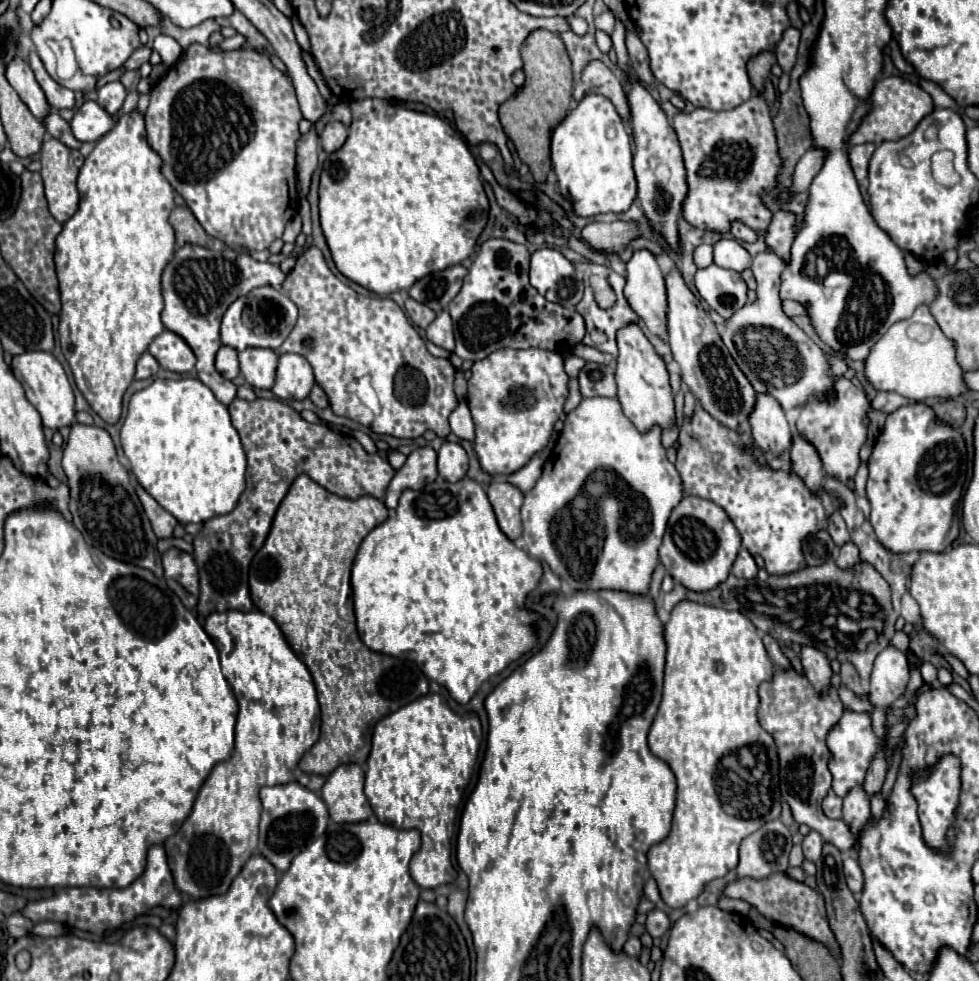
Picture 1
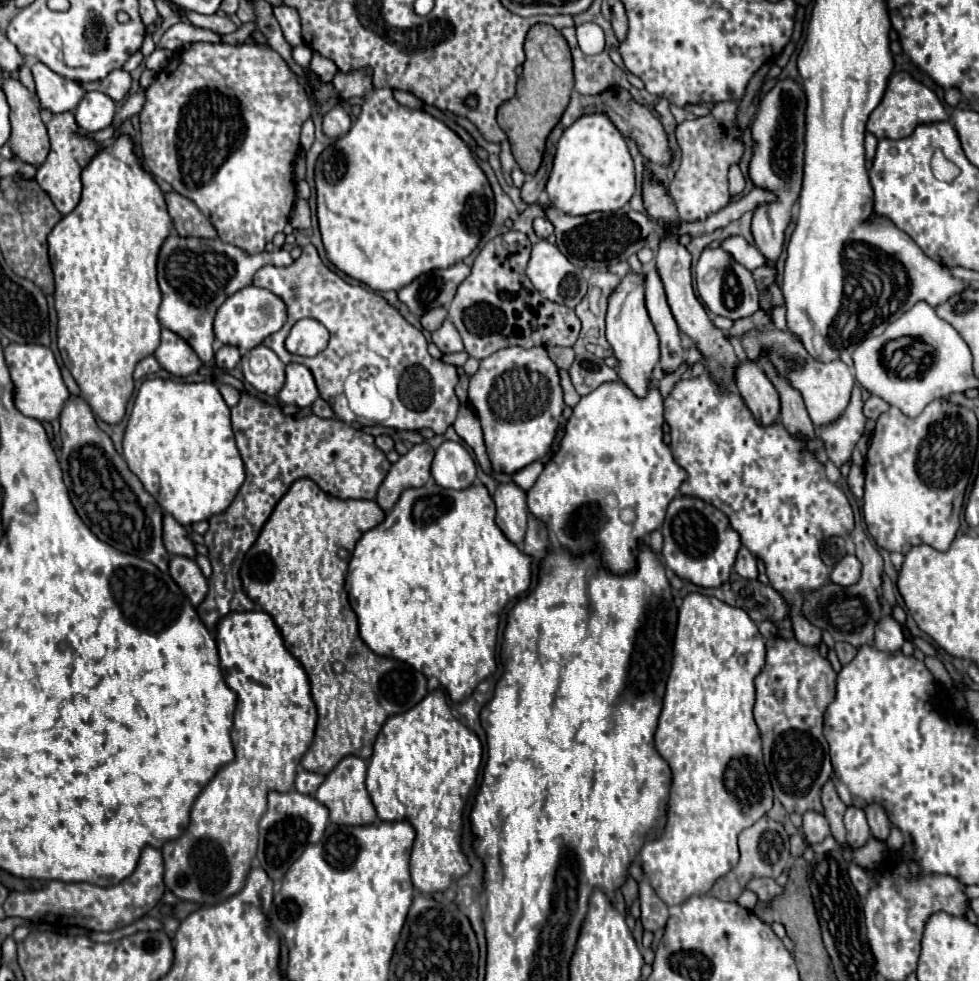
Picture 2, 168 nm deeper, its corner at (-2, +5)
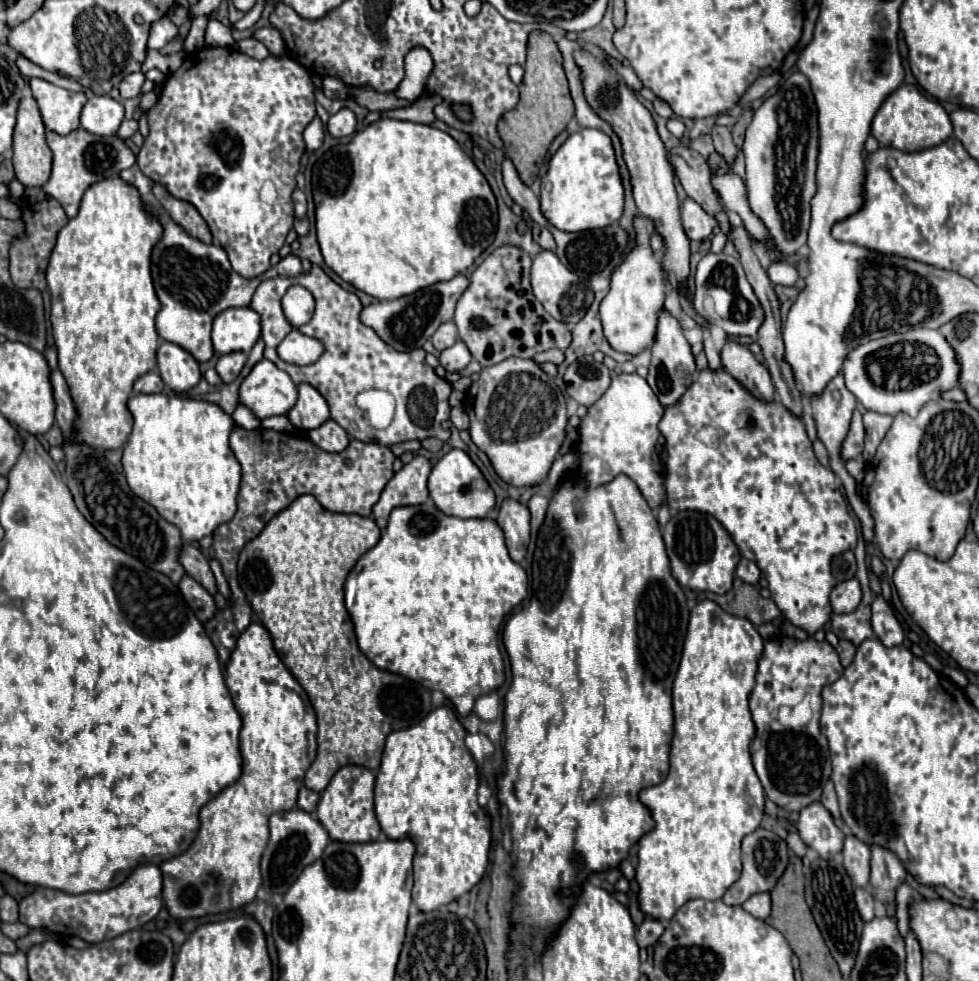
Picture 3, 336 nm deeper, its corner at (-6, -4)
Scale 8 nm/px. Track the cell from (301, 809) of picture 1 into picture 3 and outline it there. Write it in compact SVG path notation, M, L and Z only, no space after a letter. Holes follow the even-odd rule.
M292 808L270 816L270 840L262 854L262 886L268 894L284 894L300 876L300 872L318 860L328 844L328 832L312 814Z

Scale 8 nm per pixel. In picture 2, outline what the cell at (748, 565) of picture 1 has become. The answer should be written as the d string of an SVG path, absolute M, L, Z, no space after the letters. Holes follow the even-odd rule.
M742 547L742 549L738 551L736 563L734 563L734 571L736 571L738 575L742 575L744 579L756 579L756 577L758 577L756 557L754 557L746 547Z

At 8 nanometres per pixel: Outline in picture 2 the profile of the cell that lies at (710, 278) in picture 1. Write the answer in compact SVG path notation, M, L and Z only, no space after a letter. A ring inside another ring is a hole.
M706 247L702 251L698 265L696 265L696 289L698 289L702 303L706 305L706 309L710 313L728 317L732 321L750 317L758 309L758 289L752 279L752 273L744 265L734 263L732 255L728 251L724 251L722 247L718 247L718 249Z

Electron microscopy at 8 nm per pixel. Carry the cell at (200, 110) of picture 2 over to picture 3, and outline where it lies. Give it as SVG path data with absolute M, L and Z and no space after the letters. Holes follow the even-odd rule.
M204 48L196 56L186 56L182 66L164 80L164 86L162 86L162 92L160 92L156 106L148 110L150 134L144 140L144 146L140 148L138 166L152 182L162 184L174 198L190 202L192 206L196 206L196 210L202 214L202 218L210 226L214 240L228 252L232 268L238 274L242 274L244 278L256 278L270 268L270 256L276 254L284 246L286 236L292 228L292 222L294 222L292 192L296 190L296 174L298 174L300 158L304 154L302 132L312 122L314 116L316 116L314 86L310 82L310 74L304 66L294 62L290 56L268 56L264 60L256 60L256 58L250 58L250 56L246 56L234 48Z

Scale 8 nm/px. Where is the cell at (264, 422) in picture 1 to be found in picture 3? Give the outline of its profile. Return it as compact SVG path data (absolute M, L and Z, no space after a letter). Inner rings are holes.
M236 424L230 434L230 448L242 466L238 512L230 522L214 530L214 544L210 546L210 558L216 558L220 562L232 592L232 600L224 610L218 610L214 618L210 618L204 624L206 634L216 646L222 664L228 662L238 636L252 622L252 608L242 588L238 586L238 576L236 576L238 554L242 552L242 548L252 538L256 538L280 510L284 510L292 500L296 500L302 494L316 496L316 500L330 512L372 516L372 506L378 502L384 486L394 476L392 472L394 454L390 452L390 448L380 446L376 442L350 440L350 446L346 446L346 450L338 454L330 454L326 450L318 450L318 446L310 442L310 438L298 438L288 432L276 432L264 428L246 430Z

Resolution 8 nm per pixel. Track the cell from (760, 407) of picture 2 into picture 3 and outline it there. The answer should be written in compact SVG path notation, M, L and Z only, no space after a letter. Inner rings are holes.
M726 342L720 356L722 356L724 370L730 376L734 376L738 382L742 382L742 386L746 390L750 390L750 394L754 394L754 398L758 398L762 402L774 402L776 390L770 380L770 374L766 370L766 366L752 356L748 346L742 346L736 342Z

